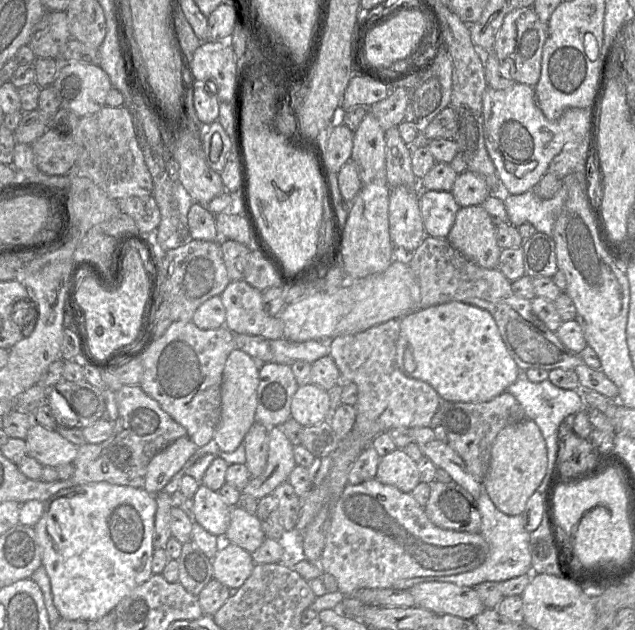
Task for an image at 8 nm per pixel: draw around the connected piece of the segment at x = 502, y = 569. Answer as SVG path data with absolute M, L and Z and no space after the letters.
M484 490L476 500L481 515L480 534L489 545L486 560L476 569L450 576L423 576L395 582L391 589L408 590L423 582L449 582L458 586L474 588L486 581L503 582L521 575L532 573L532 555L530 552L530 533L525 529L522 515L509 516L496 508L487 492Z

